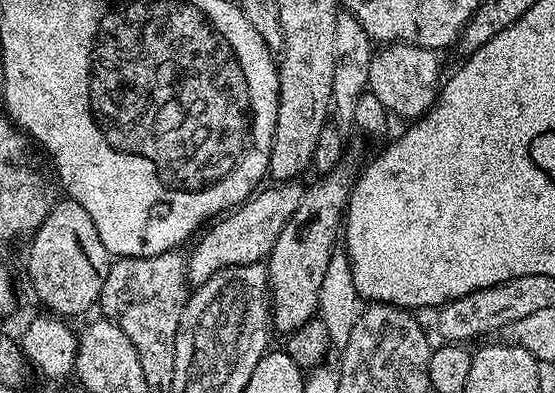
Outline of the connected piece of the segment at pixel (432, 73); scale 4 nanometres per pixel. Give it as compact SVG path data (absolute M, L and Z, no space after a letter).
M397 42L381 47L370 62L367 91L372 92L393 117L401 116L404 122L419 120L430 111L442 87L440 60L436 56L439 55L433 49L413 44Z

